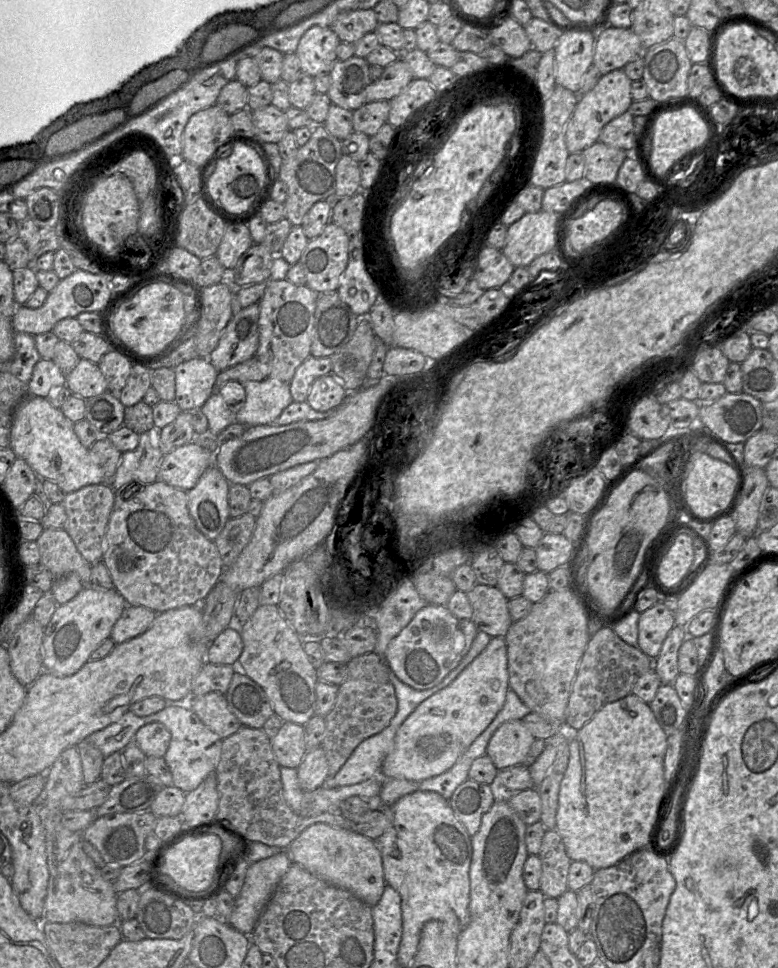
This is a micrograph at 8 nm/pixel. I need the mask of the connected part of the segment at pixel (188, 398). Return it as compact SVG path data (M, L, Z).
M196 357L182 362L174 371L174 401L182 411L201 408L216 390L218 371L208 357Z

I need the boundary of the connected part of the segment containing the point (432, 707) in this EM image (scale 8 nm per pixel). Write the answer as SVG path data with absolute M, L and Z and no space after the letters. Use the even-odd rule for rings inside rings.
M492 637L486 648L446 688L424 700L398 728L394 748L384 759L381 778L401 778L420 783L451 767L488 727L503 707L509 687L508 658L504 637Z

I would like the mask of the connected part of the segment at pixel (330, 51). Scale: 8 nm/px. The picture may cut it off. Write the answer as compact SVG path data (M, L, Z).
M315 26L301 38L296 49L300 69L311 77L330 74L337 61L340 40L330 27Z

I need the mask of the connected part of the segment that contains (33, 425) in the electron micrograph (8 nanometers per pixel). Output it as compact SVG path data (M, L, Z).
M24 396L15 408L10 432L10 447L23 459L36 475L50 480L68 494L80 488L105 481L105 474L77 437L72 423L49 402L48 397Z

